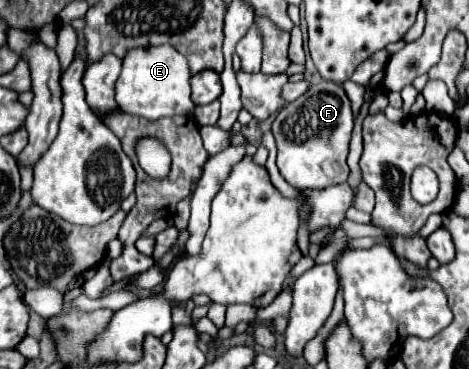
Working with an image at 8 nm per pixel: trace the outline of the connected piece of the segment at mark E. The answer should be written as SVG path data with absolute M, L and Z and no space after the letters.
M173 45L131 49L123 57L123 71L115 83L115 101L123 113L157 121L161 117L191 115L195 105L189 87L189 63Z

